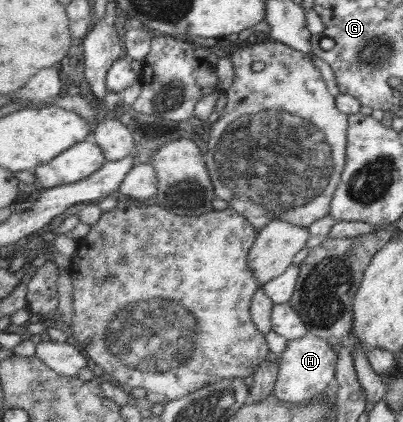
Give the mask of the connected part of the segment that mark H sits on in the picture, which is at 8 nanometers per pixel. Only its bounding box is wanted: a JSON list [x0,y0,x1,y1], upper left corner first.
[273,333,338,404]

